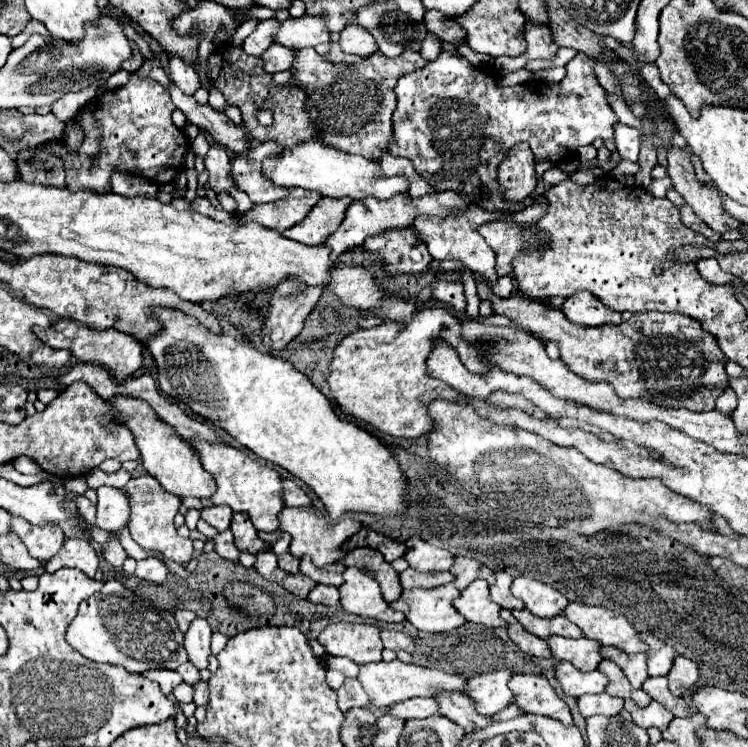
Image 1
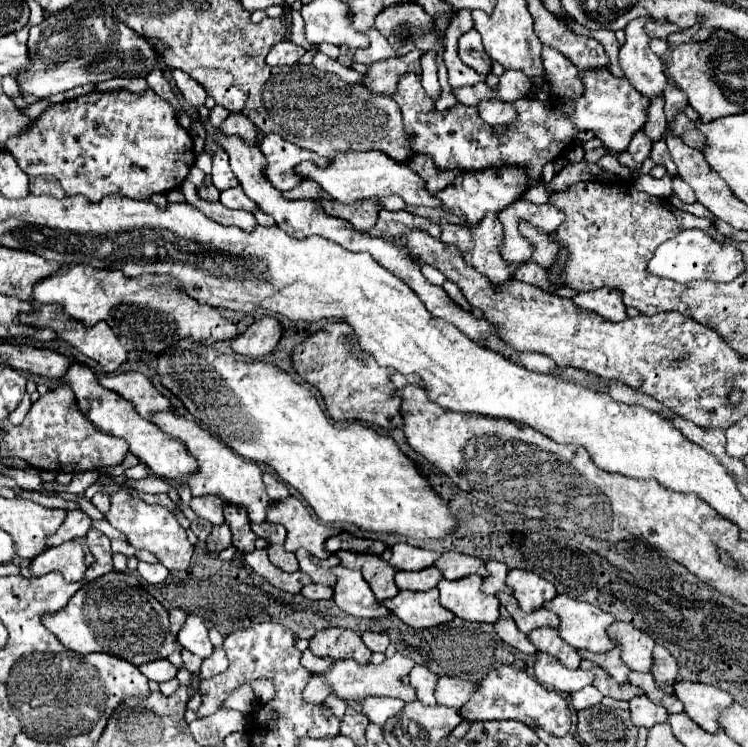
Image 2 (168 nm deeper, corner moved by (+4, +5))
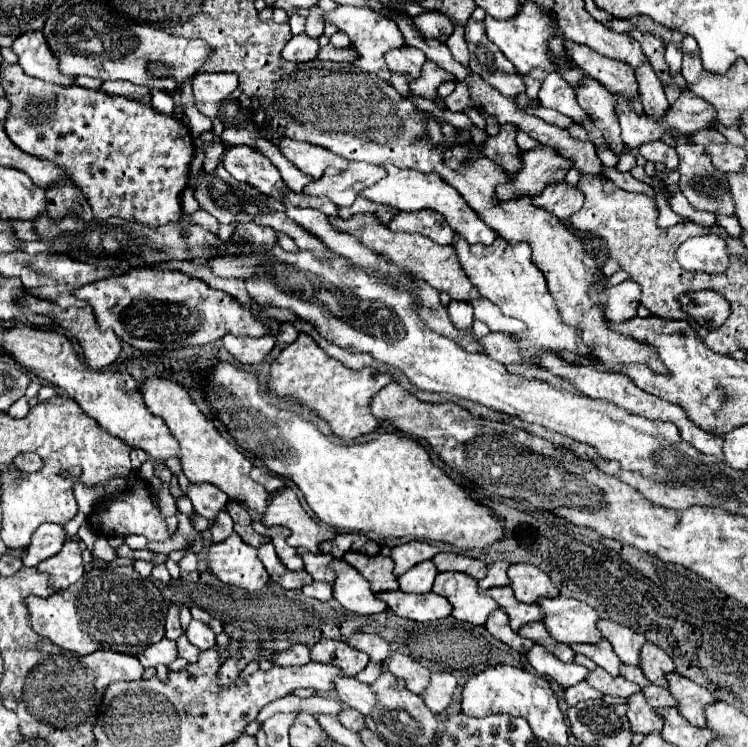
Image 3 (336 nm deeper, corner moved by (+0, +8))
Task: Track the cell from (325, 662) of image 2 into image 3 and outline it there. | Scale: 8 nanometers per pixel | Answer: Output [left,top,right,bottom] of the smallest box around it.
[272,643,310,667]

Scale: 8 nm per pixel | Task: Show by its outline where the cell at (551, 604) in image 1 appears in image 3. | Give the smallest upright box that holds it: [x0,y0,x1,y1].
[508,565,558,603]

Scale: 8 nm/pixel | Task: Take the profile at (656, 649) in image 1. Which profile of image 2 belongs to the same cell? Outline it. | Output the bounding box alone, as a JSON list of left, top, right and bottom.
[608,622,656,672]

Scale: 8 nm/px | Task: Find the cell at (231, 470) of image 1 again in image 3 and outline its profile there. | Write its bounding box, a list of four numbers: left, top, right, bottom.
[140,375,270,515]

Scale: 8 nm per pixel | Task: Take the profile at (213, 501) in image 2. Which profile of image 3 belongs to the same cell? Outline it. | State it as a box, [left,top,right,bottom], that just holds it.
[186,483,228,521]

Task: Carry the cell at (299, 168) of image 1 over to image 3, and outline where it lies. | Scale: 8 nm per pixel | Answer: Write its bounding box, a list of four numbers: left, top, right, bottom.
[360,163,498,245]

